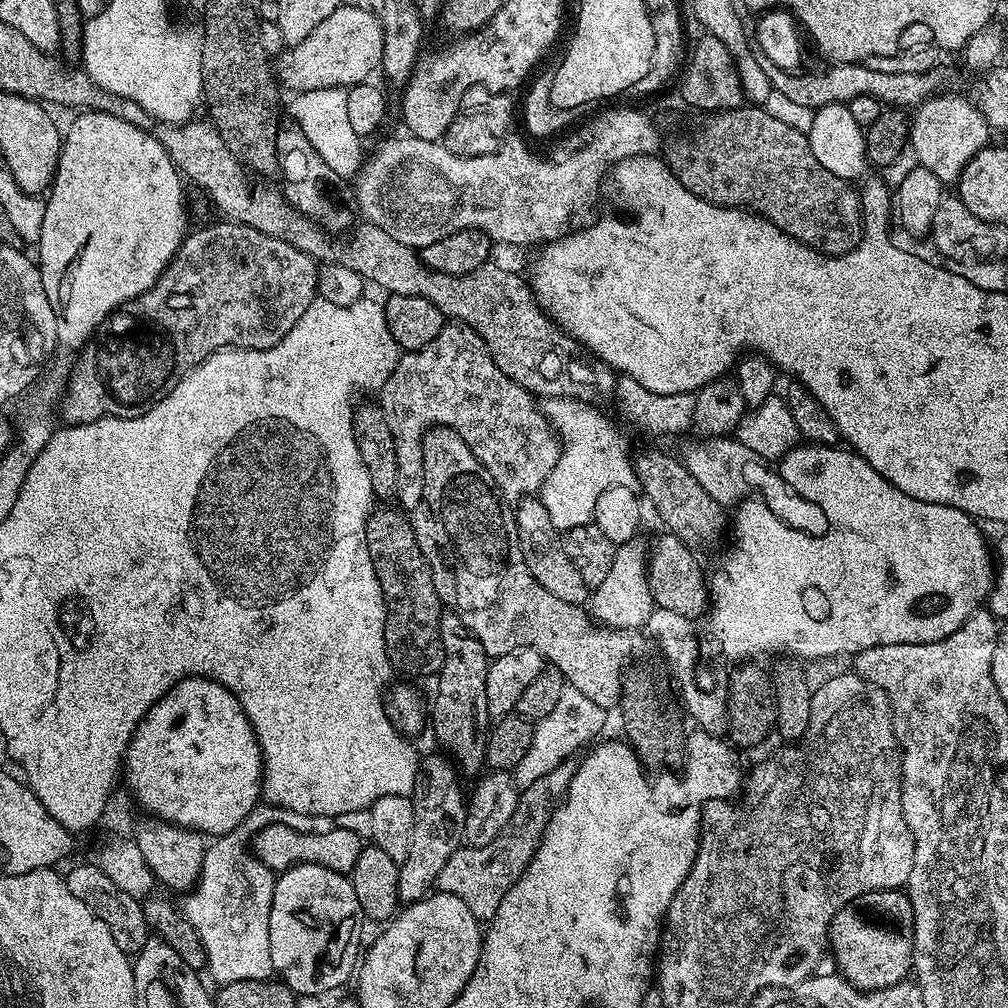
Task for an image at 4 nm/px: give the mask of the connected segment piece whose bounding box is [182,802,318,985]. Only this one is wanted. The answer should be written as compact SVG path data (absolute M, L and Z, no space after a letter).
M264 802L234 830L217 836L209 843L206 858L195 888L183 897L185 920L194 926L200 944L204 947L206 972L216 979L217 985L247 980L267 980L273 975L270 962L270 906L274 898L277 873L267 868L250 845L252 839L266 826L285 824L290 830L315 832L317 817L298 814Z

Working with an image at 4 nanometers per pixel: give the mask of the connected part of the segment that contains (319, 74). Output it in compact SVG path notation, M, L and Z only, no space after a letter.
M344 2L310 38L291 45L287 51L280 64L278 60L278 80L285 89L293 88L296 94L315 88L347 90L354 84L365 83L371 77L368 75L379 69L384 53L384 31L371 8Z

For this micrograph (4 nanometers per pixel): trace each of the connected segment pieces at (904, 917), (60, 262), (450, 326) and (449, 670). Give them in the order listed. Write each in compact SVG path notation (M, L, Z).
M907 891L867 892L838 910L828 928L828 948L840 975L864 992L907 981L913 971L914 950L914 910Z
M84 110L68 130L63 133L63 144L60 148L54 183L44 200L44 217L42 218L42 234L38 241L40 248L40 260L38 256L38 267L42 286L46 290L46 298L50 298L50 306L56 315L56 338L61 349L73 348L79 350L96 335L96 329L128 300L142 295L146 290L158 282L160 275L166 270L166 266L174 258L174 254L184 243L185 236L190 231L188 225L188 208L184 205L184 184L181 173L175 162L166 154L162 142L156 139L149 129L130 126L130 122L122 122L122 118L114 118L114 114L105 112L94 112Z
M445 323L434 342L422 346L417 352L404 352L384 387L379 389L378 396L380 408L386 414L386 422L390 422L390 434L394 434L394 450L398 450L396 500L401 509L416 508L422 498L422 442L433 426L455 430L464 439L466 446L474 450L478 462L482 462L486 470L490 470L490 478L494 478L497 488L512 502L519 502L526 496L539 493L560 457L559 439L544 417L537 397L528 389L518 386L518 382L506 378L502 370L498 370L484 339L465 324Z
M445 611L440 618L444 647L442 670L438 674L436 697L430 700L430 728L443 751L454 761L465 777L475 777L485 767L484 751L488 745L490 717L486 702L486 674L490 658L482 650L482 642L466 630L458 614Z

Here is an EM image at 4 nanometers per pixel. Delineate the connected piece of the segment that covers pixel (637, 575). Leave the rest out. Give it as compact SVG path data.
M639 539L629 544L619 545L614 554L614 562L606 573L606 579L590 592L590 616L606 628L643 629L654 614L651 586L648 584L646 548Z

